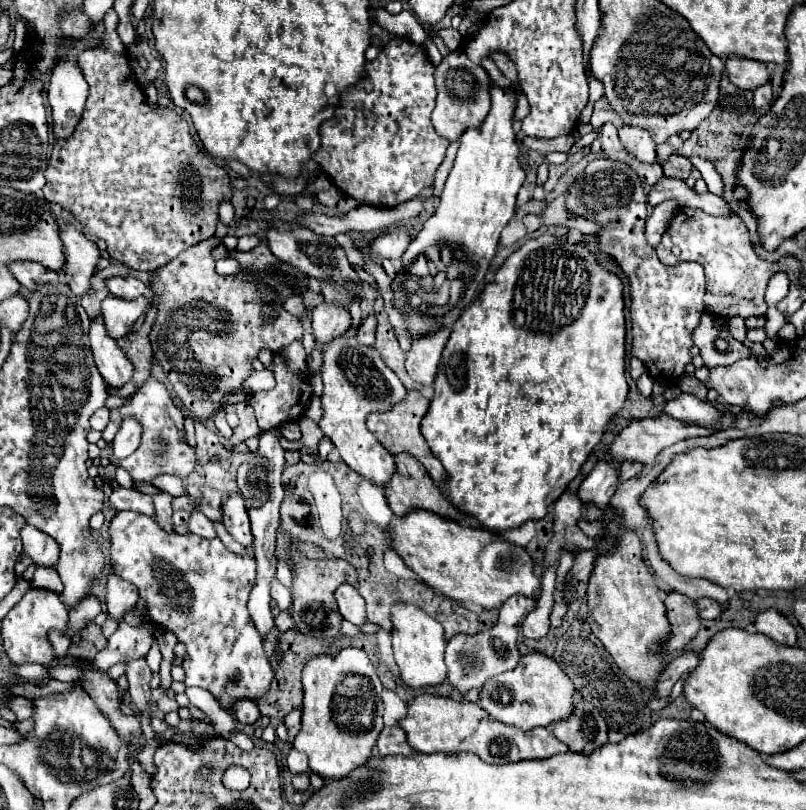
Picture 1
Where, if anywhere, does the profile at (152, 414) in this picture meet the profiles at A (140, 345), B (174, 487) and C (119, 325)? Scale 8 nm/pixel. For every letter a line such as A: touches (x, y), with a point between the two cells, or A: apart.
A: touches (139, 387)
B: touches (167, 474)
C: apart

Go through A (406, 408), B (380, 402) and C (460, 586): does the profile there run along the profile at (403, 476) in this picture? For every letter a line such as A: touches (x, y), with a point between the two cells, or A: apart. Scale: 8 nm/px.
A: touches (421, 464)
B: touches (393, 473)
C: touches (417, 509)

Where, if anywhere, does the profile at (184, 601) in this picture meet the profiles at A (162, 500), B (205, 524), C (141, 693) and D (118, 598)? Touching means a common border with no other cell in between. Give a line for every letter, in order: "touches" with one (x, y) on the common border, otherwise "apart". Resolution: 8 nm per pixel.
A: touches (160, 526)
B: touches (201, 535)
C: apart
D: touches (129, 581)

